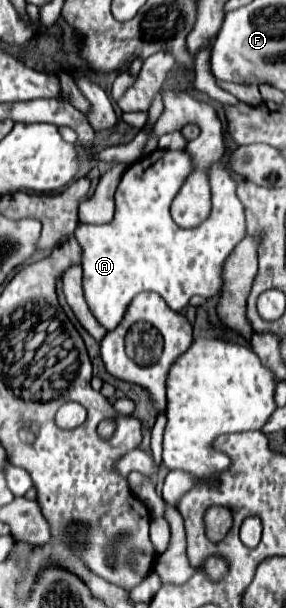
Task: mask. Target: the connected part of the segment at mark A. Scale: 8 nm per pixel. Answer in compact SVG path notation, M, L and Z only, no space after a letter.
M154 150L152 154L148 154L138 164L134 164L124 172L122 182L116 190L116 214L112 222L102 226L81 222L78 224L74 236L78 238L78 242L82 242L82 248L84 248L84 254L82 254L84 296L90 310L106 330L114 330L120 324L132 298L140 292L160 294L164 302L176 312L180 312L188 304L188 300L196 294L204 298L212 298L220 292L222 262L226 262L230 250L244 238L244 230L246 230L244 206L236 196L236 182L232 174L224 168L222 162L218 162L210 170L214 206L208 220L192 230L180 228L170 216L170 202L178 194L190 170L192 170L192 162L184 150Z

